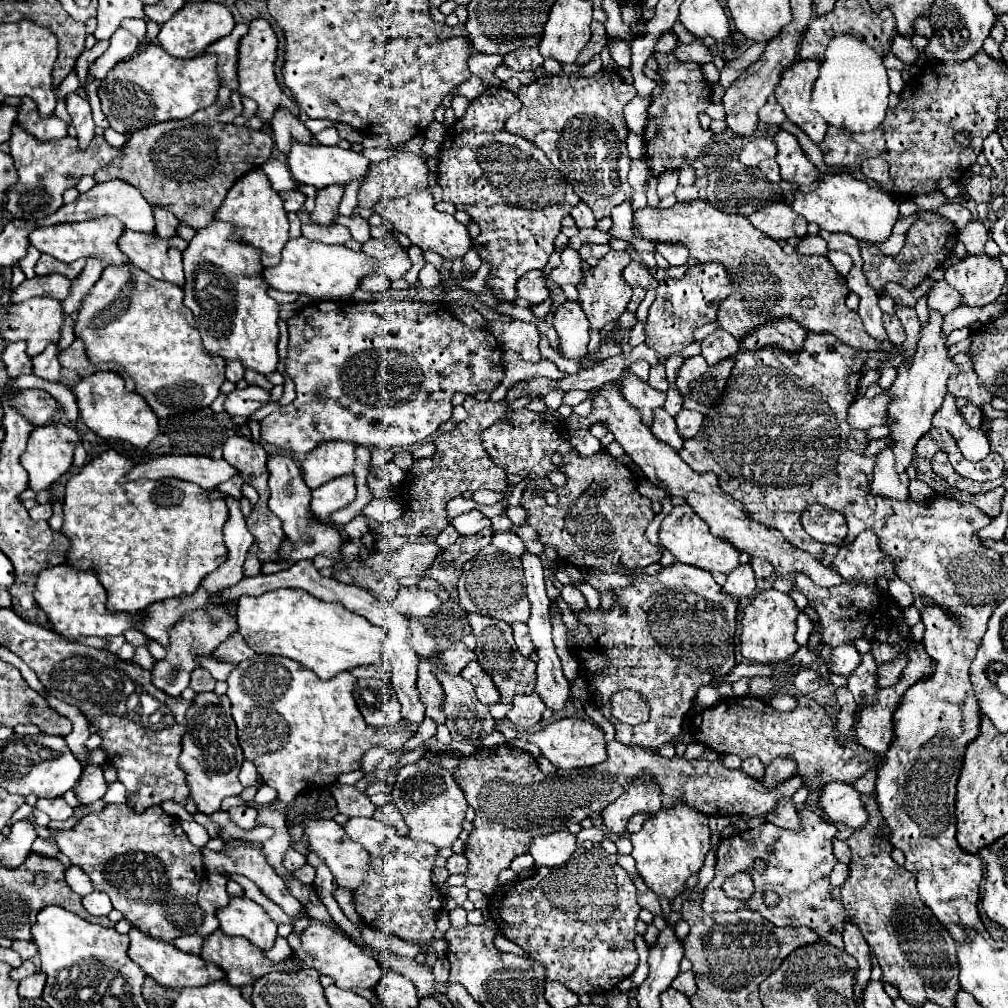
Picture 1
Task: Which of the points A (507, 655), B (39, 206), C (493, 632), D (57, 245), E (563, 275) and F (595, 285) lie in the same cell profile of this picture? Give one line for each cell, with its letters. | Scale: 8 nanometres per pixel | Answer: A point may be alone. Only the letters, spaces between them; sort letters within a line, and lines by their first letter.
A C
B
D
E
F

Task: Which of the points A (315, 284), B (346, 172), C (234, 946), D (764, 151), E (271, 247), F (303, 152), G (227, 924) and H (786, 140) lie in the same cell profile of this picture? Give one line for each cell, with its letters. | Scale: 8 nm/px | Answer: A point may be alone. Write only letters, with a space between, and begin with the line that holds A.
A
B F
C
D
E
G
H

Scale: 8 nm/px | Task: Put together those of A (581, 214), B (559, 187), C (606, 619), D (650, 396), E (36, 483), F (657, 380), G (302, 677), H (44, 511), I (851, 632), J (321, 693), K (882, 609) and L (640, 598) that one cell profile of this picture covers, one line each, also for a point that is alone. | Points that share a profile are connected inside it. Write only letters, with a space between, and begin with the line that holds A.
A
B
C L
D
E
F
G J
H
I K

